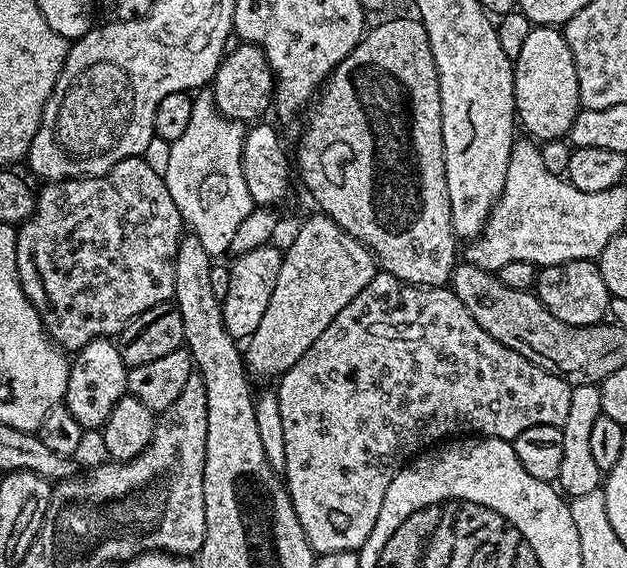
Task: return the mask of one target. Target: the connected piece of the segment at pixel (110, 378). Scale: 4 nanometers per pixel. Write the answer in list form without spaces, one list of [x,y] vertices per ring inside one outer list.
[[[113,338],[93,339],[81,347],[73,356],[68,373],[68,389],[64,400],[65,407],[76,417],[83,429],[100,429],[108,421],[108,413],[127,394],[126,362],[120,357],[120,349]]]

